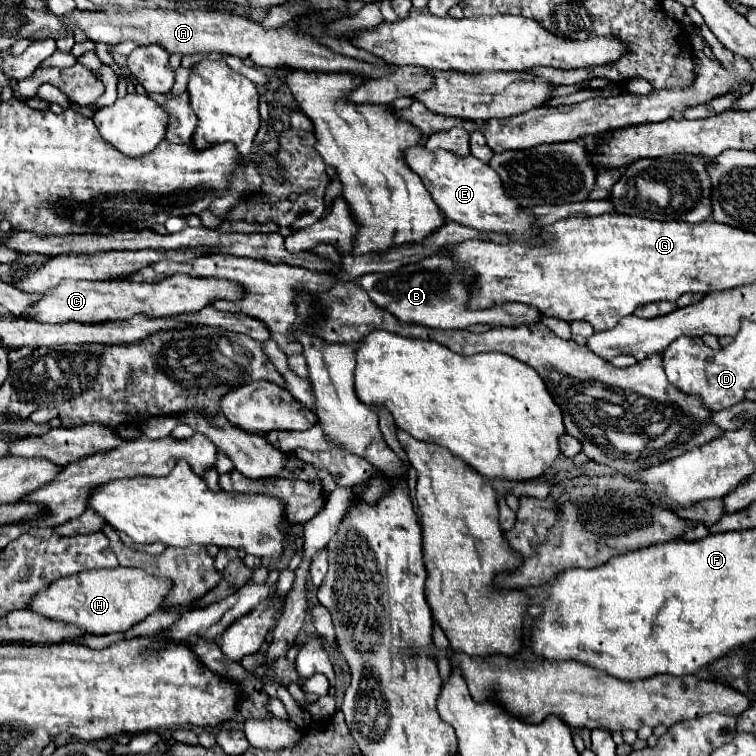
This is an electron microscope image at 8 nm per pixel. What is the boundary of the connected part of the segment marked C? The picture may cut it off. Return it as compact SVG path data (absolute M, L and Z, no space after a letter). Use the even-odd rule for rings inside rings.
M174 274L162 282L128 282L128 280L66 280L60 286L48 290L30 310L26 310L26 318L38 322L106 322L106 320L128 320L134 314L152 314L152 316L176 316L186 312L198 312L208 306L214 298L238 300L242 294L240 286L228 280L218 278L192 278L188 274Z

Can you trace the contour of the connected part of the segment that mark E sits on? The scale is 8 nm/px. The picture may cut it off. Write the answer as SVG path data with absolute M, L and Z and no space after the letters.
M422 144L404 150L404 158L406 164L422 178L432 200L450 220L480 232L508 234L510 240L526 242L534 234L536 226L532 226L532 218L504 194L500 176L482 160L474 156L456 156L448 150L428 150Z

